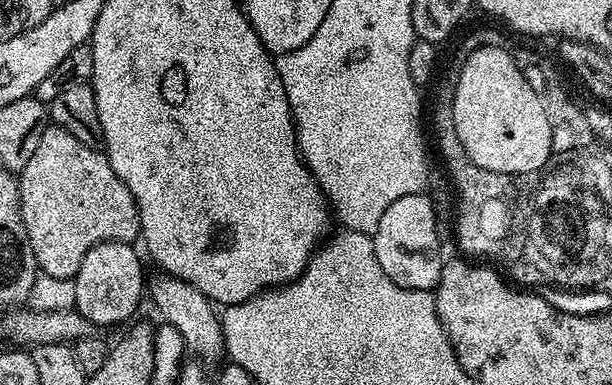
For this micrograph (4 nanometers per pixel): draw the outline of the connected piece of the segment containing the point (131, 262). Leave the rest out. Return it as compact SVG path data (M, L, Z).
M107 240L98 246L94 246L86 254L86 258L82 258L82 266L78 266L78 274L74 277L76 285L74 286L74 305L75 311L82 314L82 318L86 318L89 325L100 328L108 328L111 324L120 324L123 320L131 321L132 315L136 312L136 307L140 304L140 299L146 296L146 276L144 280L144 264L140 261L138 253L132 249L131 243L123 240Z

